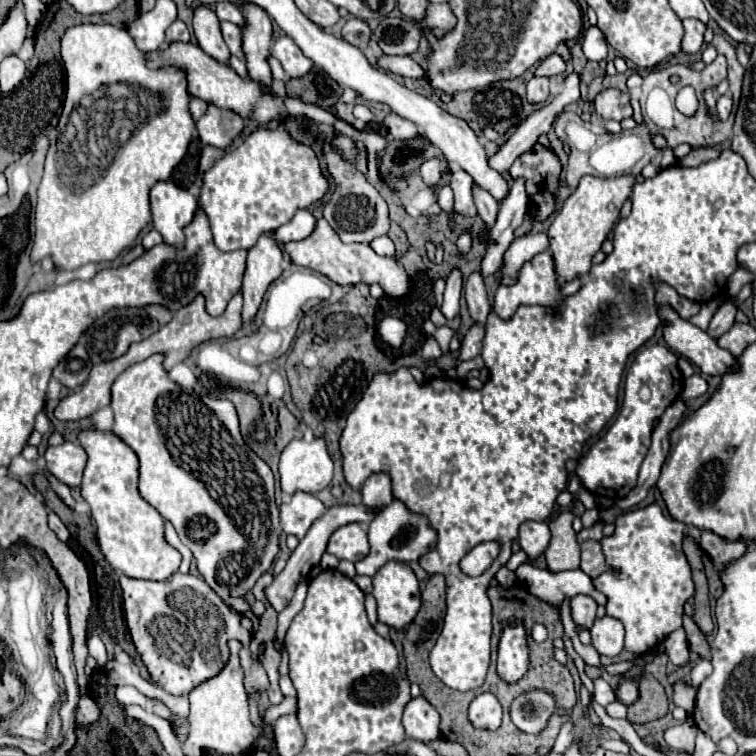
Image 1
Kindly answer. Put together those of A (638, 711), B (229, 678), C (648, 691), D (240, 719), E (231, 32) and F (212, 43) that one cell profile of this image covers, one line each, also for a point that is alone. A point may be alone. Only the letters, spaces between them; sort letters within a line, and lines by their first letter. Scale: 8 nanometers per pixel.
A C
B D
E
F

